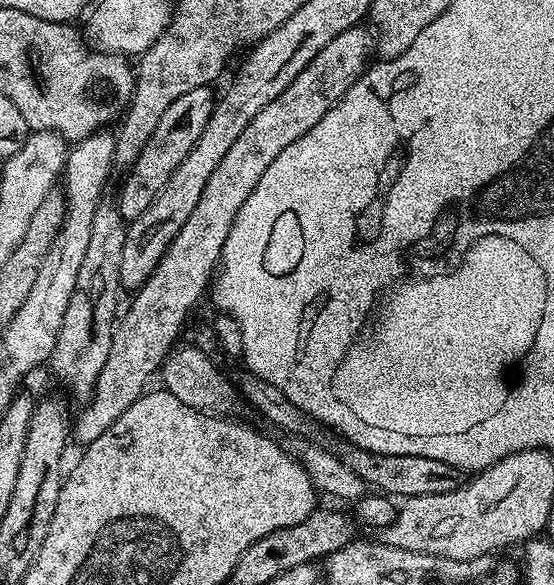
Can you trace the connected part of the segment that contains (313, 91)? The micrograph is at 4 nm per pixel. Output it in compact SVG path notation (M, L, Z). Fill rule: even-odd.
M357 25L346 29L346 33L338 33L338 37L334 37L334 41L330 41L330 45L326 45L326 49L322 49L322 53L318 53L318 57L314 57L314 61L310 61L310 65L306 65L306 69L302 69L302 73L298 73L298 77L294 77L294 81L290 81L290 85L286 85L286 89L282 89L282 93L278 93L278 97L274 97L274 101L270 101L270 105L266 105L266 109L262 109L262 113L258 113L258 117L254 117L250 125L246 125L246 129L242 129L238 141L230 145L218 169L210 173L210 181L206 181L206 189L202 189L198 205L194 205L194 213L186 217L186 225L178 229L174 241L168 246L168 252L158 261L154 273L133 294L136 296L133 297L128 312L125 315L123 312L119 316L112 333L110 357L106 357L106 365L102 365L102 373L98 373L92 399L83 404L81 411L84 412L77 419L75 416L75 442L77 439L80 445L87 445L98 441L98 437L102 437L102 433L106 433L106 429L110 429L110 425L114 425L114 421L118 421L118 417L122 417L122 413L126 413L126 409L130 409L130 405L134 405L134 401L138 401L138 397L144 394L151 384L148 382L151 381L152 374L155 376L161 370L161 363L173 350L176 343L174 341L179 337L192 306L203 295L205 298L213 282L214 272L220 262L220 253L234 223L234 217L238 215L238 209L242 209L242 205L246 203L246 197L254 191L254 185L262 181L262 173L266 173L270 161L274 161L274 157L278 157L278 153L282 153L286 145L294 145L294 141L298 141L302 133L310 133L310 129L314 129L314 125L318 125L318 121L322 121L322 117L330 113L330 109L343 97L346 89L350 89L354 81L358 81L358 77L369 66L373 55L374 35L367 26Z

